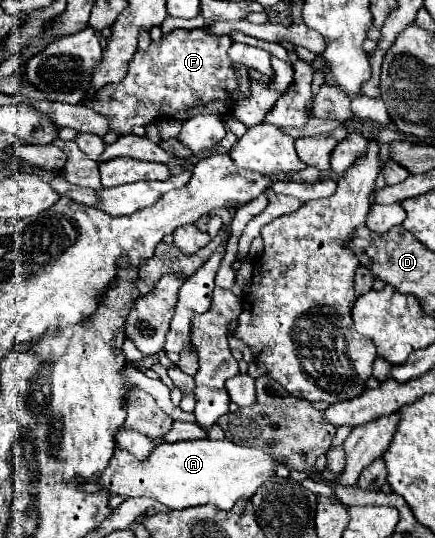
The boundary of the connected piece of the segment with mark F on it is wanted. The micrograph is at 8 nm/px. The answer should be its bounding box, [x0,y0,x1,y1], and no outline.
[86,26,238,134]

